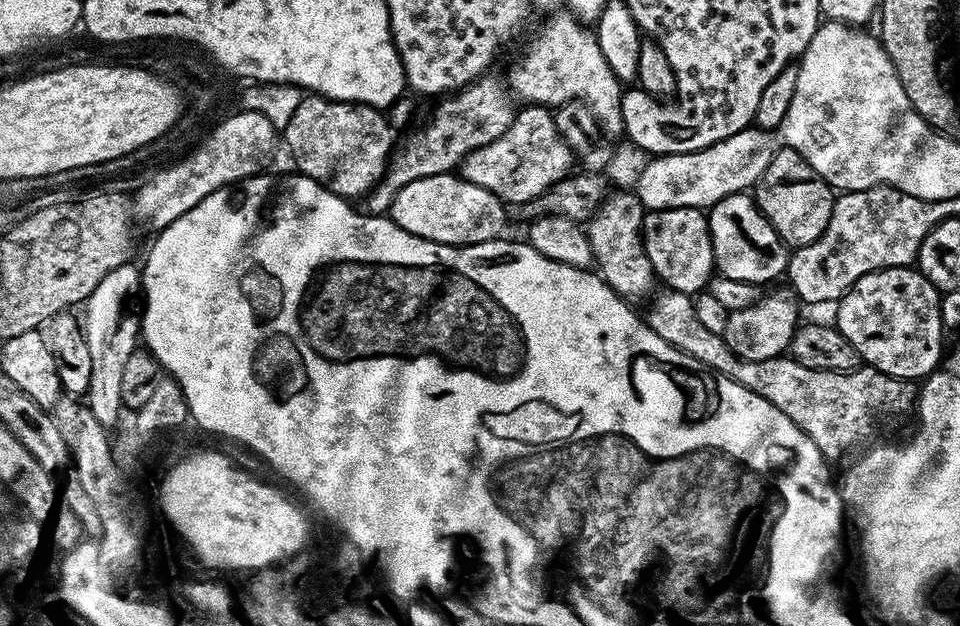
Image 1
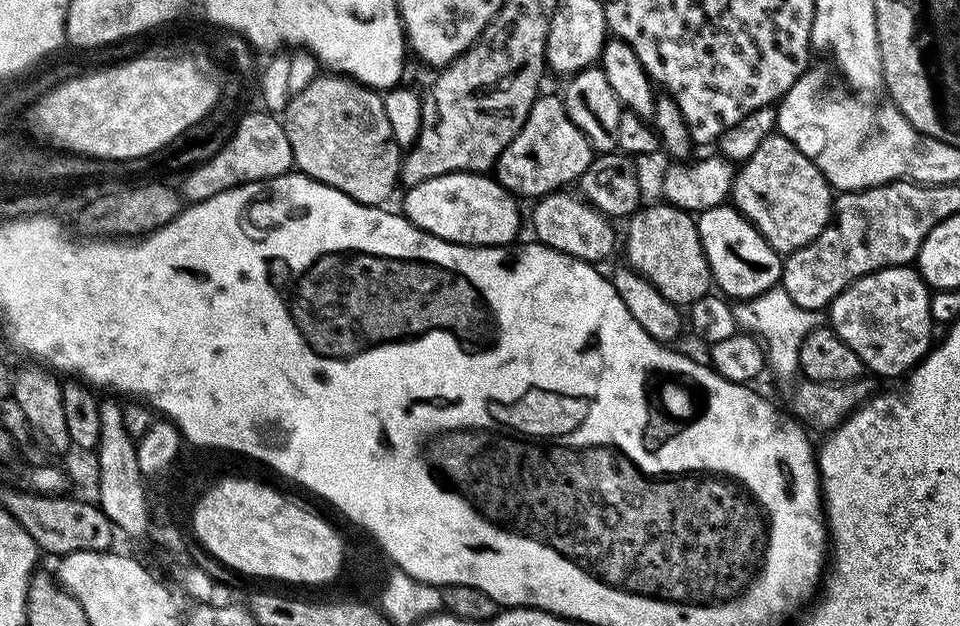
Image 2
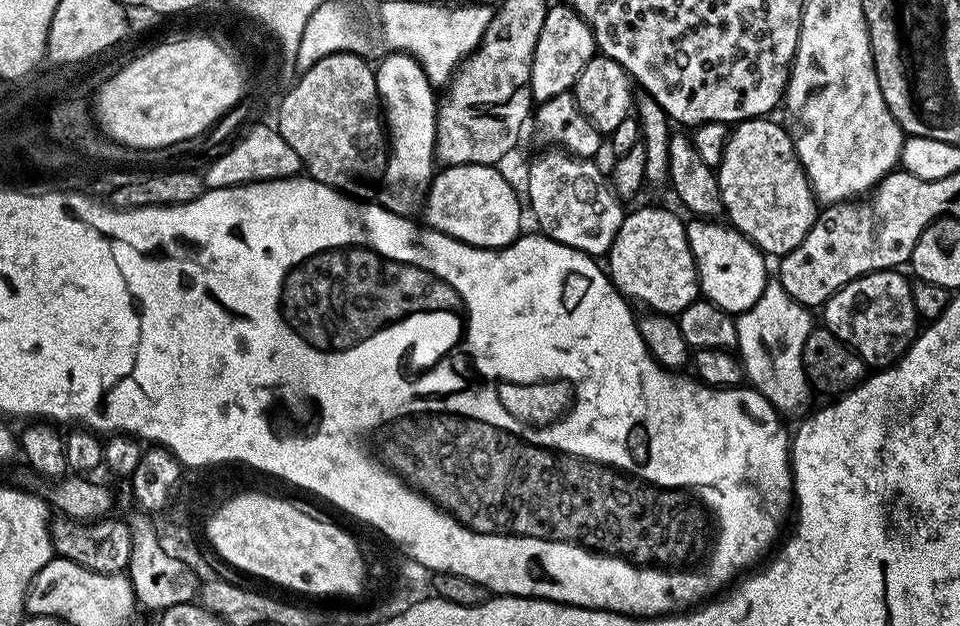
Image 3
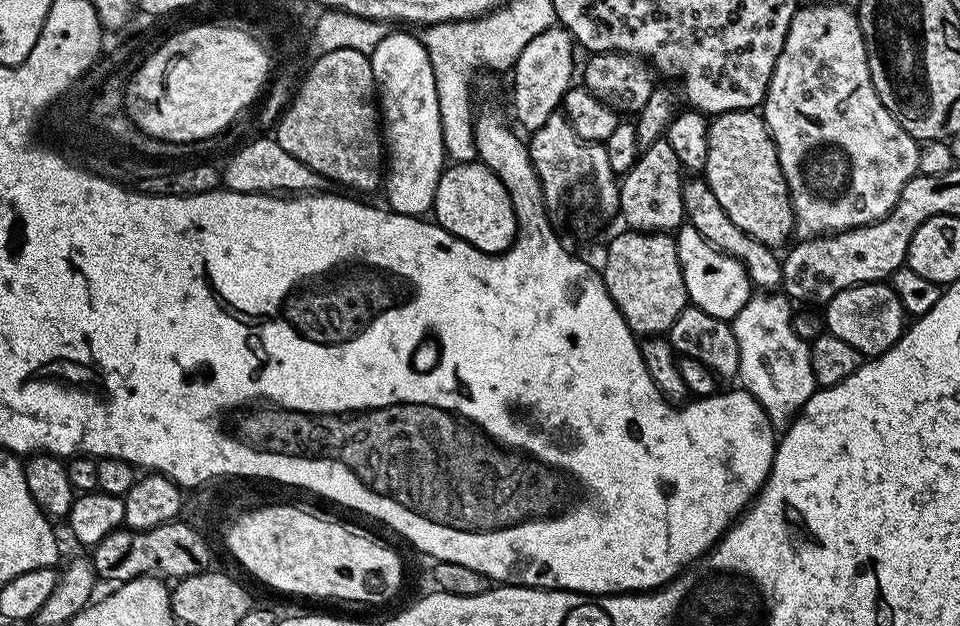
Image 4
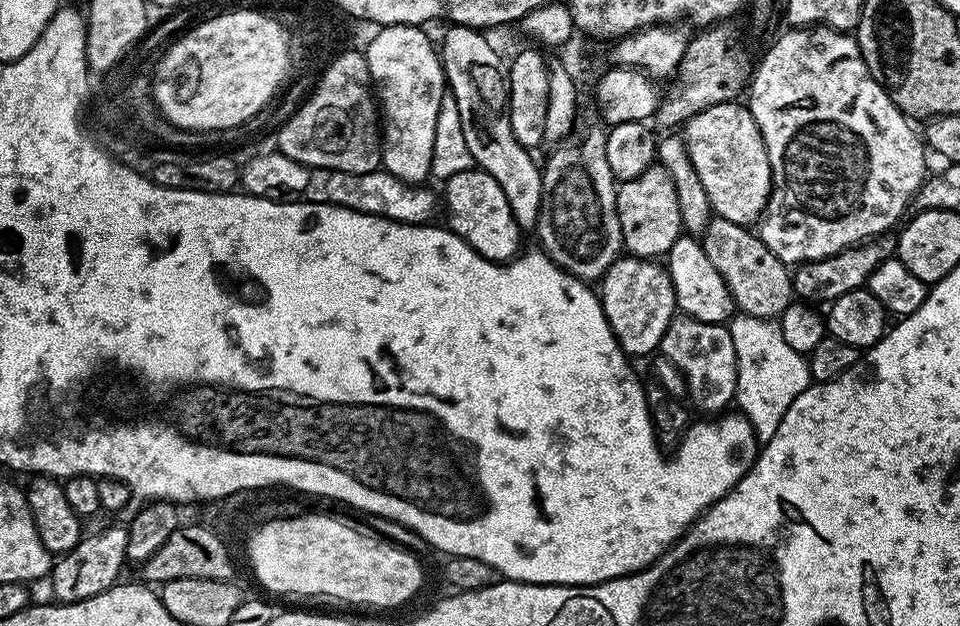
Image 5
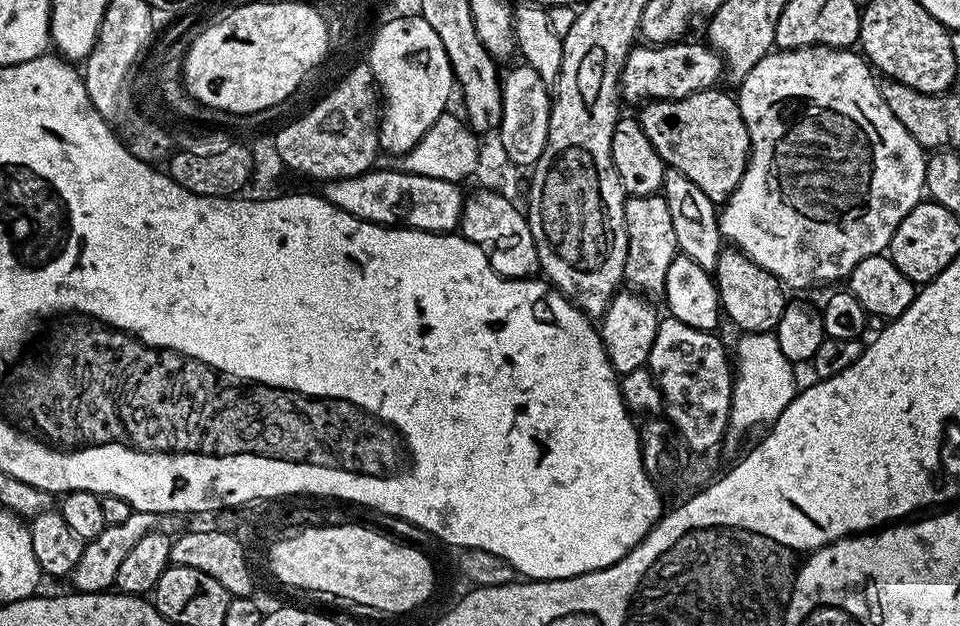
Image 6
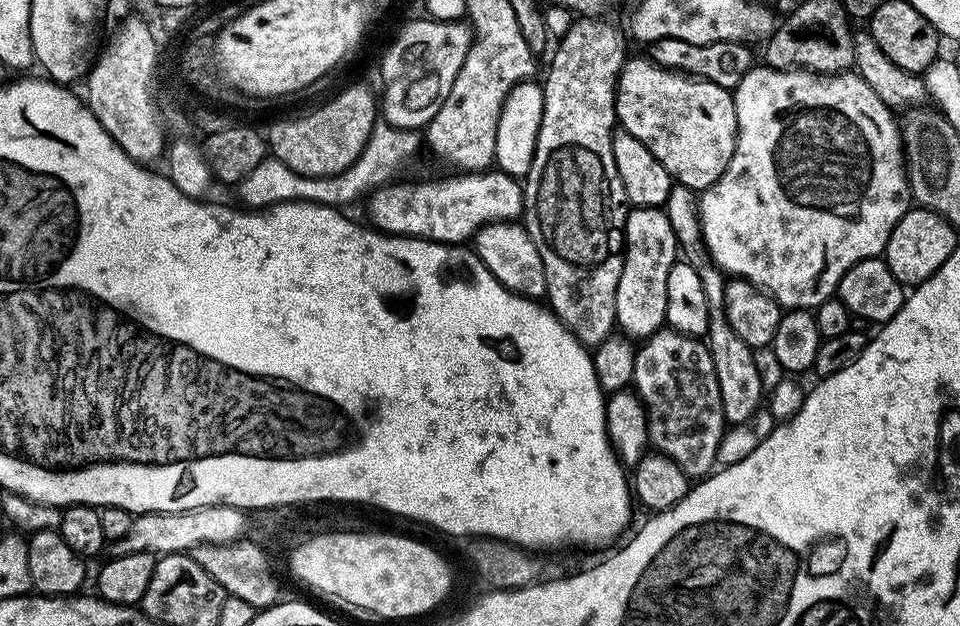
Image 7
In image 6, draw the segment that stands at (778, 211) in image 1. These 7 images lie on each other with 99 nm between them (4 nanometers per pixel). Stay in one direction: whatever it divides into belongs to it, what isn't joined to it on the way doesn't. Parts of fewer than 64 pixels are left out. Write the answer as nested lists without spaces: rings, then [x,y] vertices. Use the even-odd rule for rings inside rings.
[[[720,91],[699,92],[681,100],[654,100],[638,113],[646,138],[665,165],[684,174],[717,206],[723,205],[742,182],[750,155],[750,138],[737,97]]]

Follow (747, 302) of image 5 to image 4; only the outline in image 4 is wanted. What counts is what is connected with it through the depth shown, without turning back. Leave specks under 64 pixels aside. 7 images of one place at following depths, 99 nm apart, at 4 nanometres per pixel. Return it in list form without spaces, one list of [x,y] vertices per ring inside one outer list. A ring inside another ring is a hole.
[[[692,174],[685,179],[682,186],[682,206],[686,223],[694,226],[694,230],[698,230],[698,234],[702,234],[706,242],[710,242],[718,250],[742,262],[746,274],[752,279],[753,289],[776,290],[781,287],[784,279],[781,257],[779,255],[776,257],[777,253],[773,249],[765,248],[762,242],[758,242],[758,238],[746,234],[746,230],[741,230],[739,226],[734,226],[734,222],[730,222],[730,214],[722,210],[718,197],[715,196],[714,190],[710,190],[703,175]]]

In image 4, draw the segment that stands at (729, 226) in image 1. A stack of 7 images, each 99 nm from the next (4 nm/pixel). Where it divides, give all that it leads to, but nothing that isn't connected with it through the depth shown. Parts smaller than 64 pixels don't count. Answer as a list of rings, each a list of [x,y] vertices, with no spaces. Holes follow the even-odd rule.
[[[686,222],[675,229],[674,239],[691,307],[706,310],[706,314],[714,314],[714,318],[733,321],[754,295],[752,279],[746,274],[742,262],[706,242],[706,238]]]

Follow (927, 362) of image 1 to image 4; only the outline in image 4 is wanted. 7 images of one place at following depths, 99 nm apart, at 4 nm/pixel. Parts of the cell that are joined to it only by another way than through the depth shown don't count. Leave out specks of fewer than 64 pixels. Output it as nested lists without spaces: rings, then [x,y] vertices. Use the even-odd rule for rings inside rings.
[[[888,282],[855,284],[853,288],[843,288],[834,294],[832,300],[827,301],[822,317],[827,331],[842,338],[842,342],[850,342],[850,346],[854,346],[854,350],[858,350],[864,358],[875,358],[890,350],[890,346],[900,341],[900,335],[906,327],[904,306]]]

